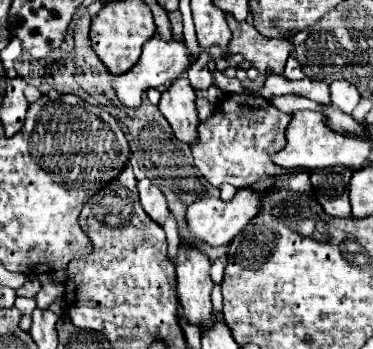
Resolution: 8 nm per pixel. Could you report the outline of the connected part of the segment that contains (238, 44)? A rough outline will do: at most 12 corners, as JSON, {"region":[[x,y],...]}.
{"region":[[234,21],[230,53],[242,53],[258,73],[282,75],[292,43],[266,39]]}

